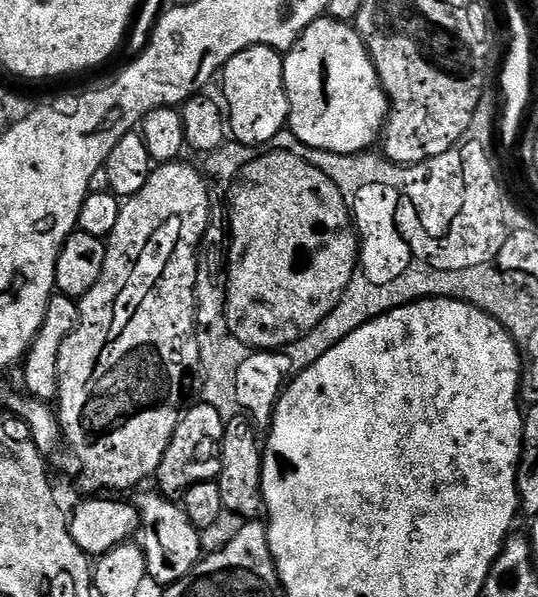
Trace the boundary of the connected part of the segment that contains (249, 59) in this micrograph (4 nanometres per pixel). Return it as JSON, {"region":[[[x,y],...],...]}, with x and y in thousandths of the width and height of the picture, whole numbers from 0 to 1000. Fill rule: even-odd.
{"region":[[[463,79],[439,89],[439,95],[431,95],[431,102],[424,102],[409,121],[411,164],[424,181],[426,224],[433,231],[437,226],[457,246],[487,250],[507,241],[533,211],[539,178],[528,142],[524,101],[526,94],[504,79]]]}

